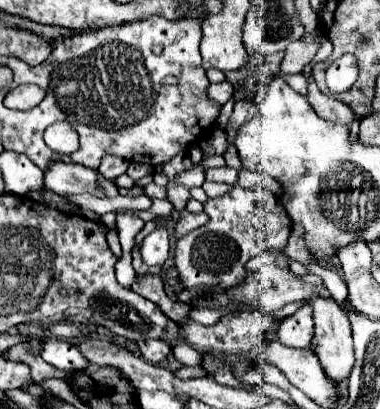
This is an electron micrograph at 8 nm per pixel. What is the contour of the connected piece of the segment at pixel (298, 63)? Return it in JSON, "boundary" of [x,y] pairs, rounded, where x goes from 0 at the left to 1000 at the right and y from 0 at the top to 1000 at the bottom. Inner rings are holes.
{"boundary":[[[795,95],[766,103],[750,122],[737,169],[745,181],[789,178],[800,161],[813,156],[829,139],[839,110],[805,105]]]}

